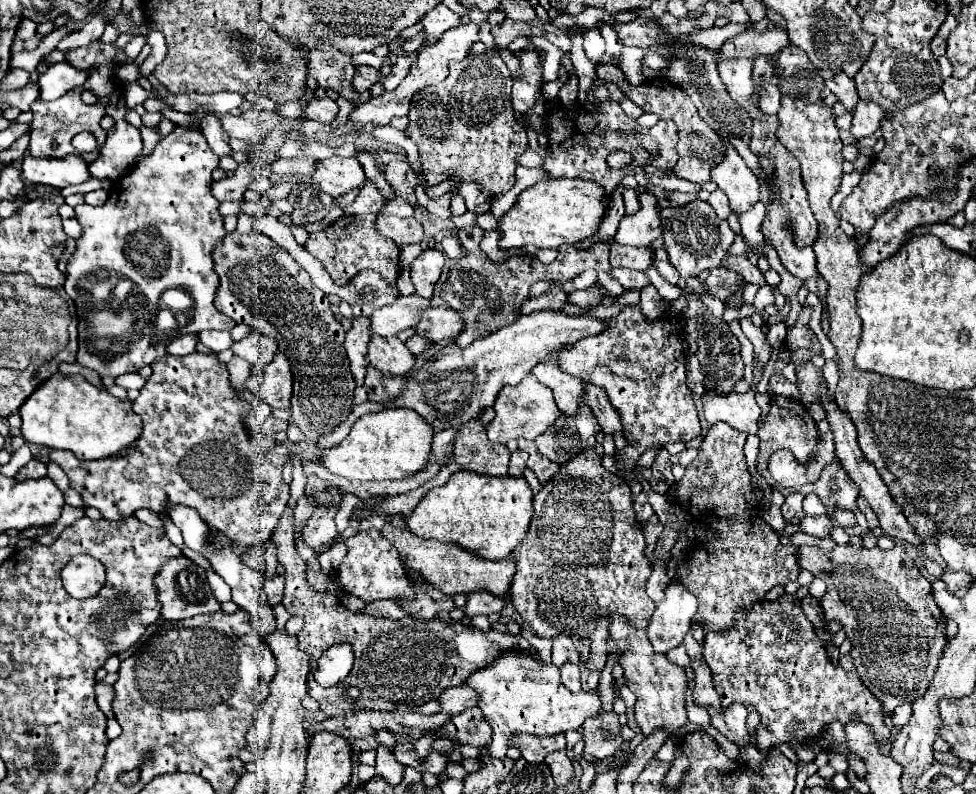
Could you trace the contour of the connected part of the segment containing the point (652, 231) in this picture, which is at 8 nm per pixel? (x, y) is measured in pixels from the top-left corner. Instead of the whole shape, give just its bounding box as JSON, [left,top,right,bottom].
[615,192,661,246]

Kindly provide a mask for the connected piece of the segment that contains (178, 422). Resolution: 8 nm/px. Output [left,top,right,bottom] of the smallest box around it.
[49,354,289,546]

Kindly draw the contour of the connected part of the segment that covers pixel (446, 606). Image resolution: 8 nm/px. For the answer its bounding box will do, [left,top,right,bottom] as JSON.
[401,584,453,620]

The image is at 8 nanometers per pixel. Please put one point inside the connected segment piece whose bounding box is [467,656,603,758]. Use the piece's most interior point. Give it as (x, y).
(517, 694)

